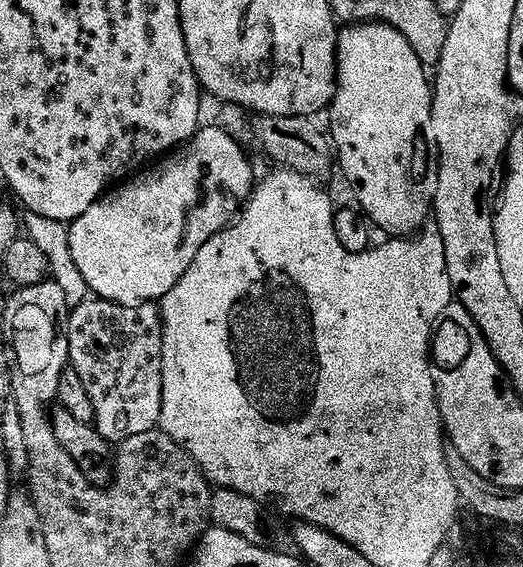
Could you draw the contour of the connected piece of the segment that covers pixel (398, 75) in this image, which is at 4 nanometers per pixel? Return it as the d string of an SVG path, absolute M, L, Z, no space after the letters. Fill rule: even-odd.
M352 24L341 29L336 43L336 95L330 107L332 114L332 130L330 129L330 141L334 147L335 157L338 159L338 170L344 173L344 178L356 189L356 198L359 209L363 210L372 221L373 227L389 230L392 236L408 236L419 231L429 221L434 210L436 189L438 188L438 158L434 153L433 143L430 141L432 128L432 95L434 93L430 74L424 71L416 50L410 44L409 36L402 35L392 26L383 24Z

